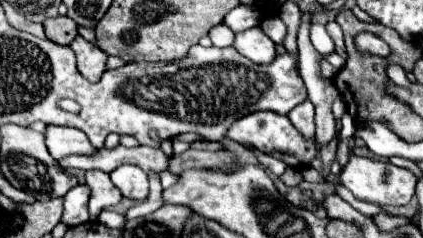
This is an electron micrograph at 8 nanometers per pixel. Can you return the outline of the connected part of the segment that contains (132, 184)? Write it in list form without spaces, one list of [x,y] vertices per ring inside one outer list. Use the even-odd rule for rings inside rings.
[[[121,165],[111,173],[111,181],[121,189],[123,197],[129,197],[129,199],[141,201],[149,193],[147,173],[143,173],[143,169],[135,165]]]

